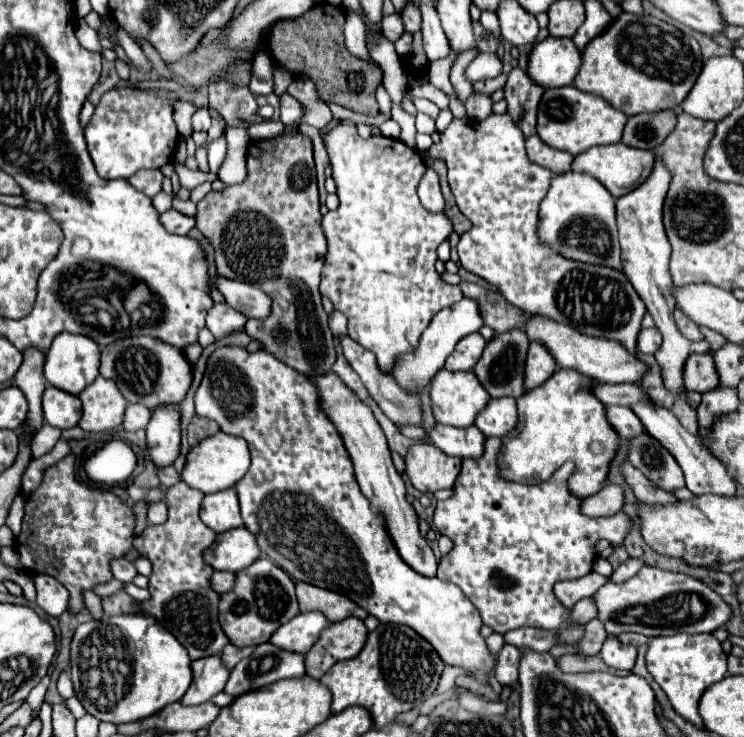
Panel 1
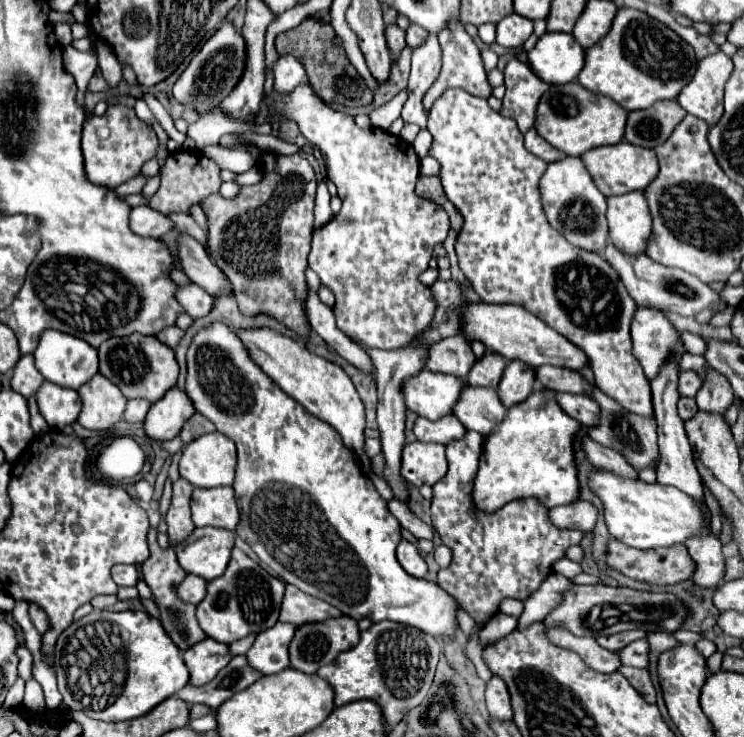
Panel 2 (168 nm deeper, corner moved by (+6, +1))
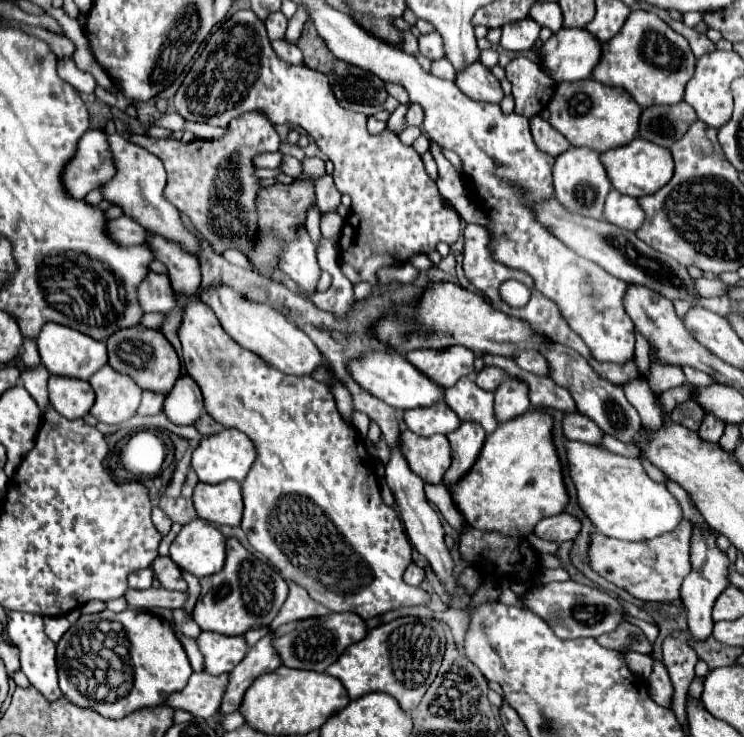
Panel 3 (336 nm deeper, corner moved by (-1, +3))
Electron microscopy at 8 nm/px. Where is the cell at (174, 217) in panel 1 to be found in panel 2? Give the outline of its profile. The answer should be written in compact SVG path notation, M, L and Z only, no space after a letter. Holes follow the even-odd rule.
M134 207L130 215L130 227L138 235L160 239L168 231L172 231L176 225L168 215L160 215L152 207Z

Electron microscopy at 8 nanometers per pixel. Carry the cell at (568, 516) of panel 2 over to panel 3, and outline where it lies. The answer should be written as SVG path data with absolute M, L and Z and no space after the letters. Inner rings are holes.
M559 513L555 517L545 517L535 525L535 535L539 539L545 541L553 541L553 543L563 543L563 541L571 541L575 539L575 535L579 533L581 523L567 515L567 513Z

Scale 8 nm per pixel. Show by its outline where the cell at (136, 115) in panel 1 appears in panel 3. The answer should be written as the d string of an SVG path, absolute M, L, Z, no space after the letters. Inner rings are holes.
M89 129L77 143L75 155L63 169L61 181L73 199L83 199L113 177L113 163L103 129Z

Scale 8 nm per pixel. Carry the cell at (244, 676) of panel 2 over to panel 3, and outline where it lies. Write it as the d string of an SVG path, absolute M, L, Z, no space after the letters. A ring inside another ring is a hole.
M193 673L183 691L171 693L165 701L171 709L183 709L197 719L209 719L217 713L217 705L221 705L221 693L225 691L227 675L209 675L209 673Z

